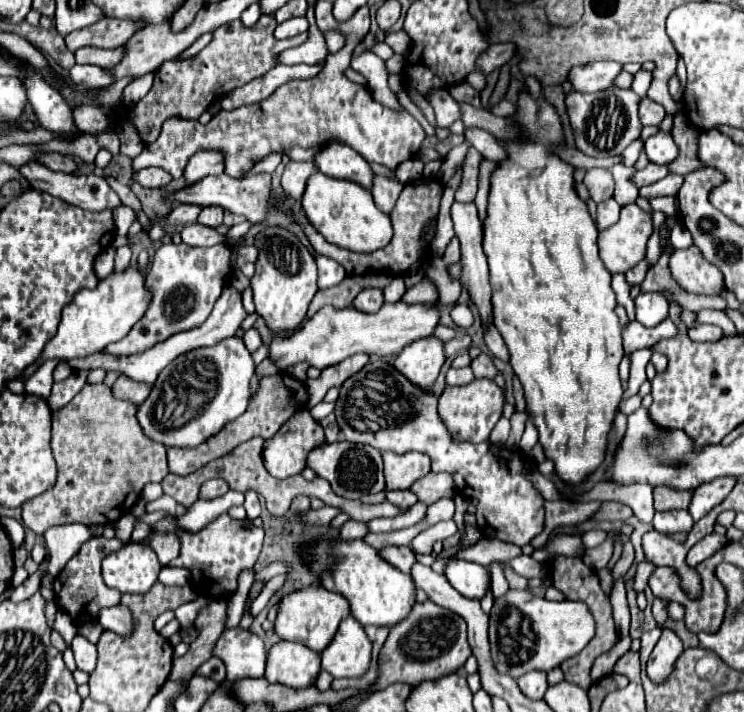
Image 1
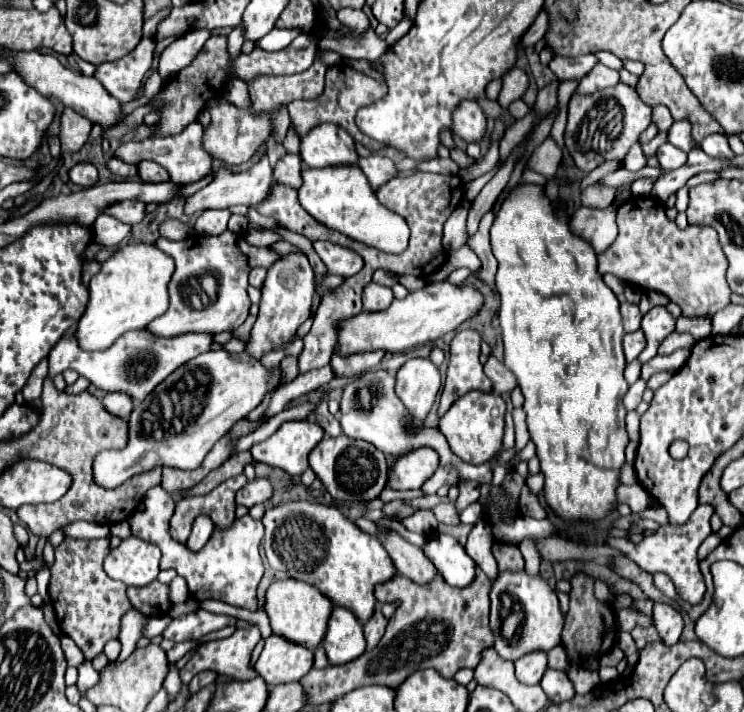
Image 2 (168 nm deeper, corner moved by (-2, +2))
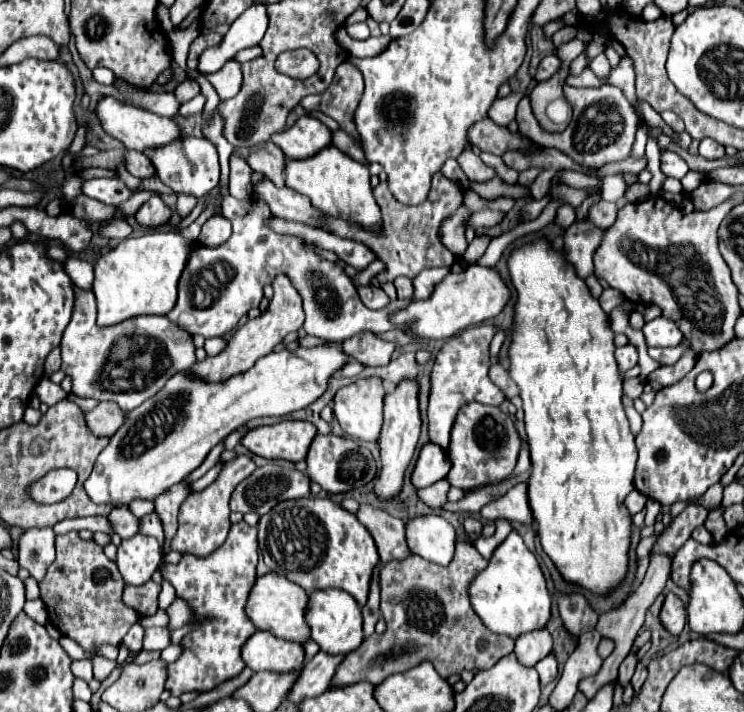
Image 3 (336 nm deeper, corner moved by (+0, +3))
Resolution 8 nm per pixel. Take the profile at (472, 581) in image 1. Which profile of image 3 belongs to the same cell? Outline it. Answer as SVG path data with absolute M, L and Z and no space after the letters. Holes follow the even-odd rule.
M418 515L406 523L408 549L432 563L450 563L454 557L456 531L438 515Z

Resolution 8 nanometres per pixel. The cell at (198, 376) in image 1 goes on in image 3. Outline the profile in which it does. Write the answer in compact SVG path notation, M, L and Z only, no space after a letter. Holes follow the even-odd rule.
M318 345L318 347L298 347L296 351L272 351L254 363L246 375L234 375L230 383L198 383L198 379L186 379L186 371L182 375L174 375L170 383L154 399L148 399L134 411L126 413L124 425L114 433L110 443L98 455L90 477L84 481L84 489L96 505L112 505L124 507L134 499L154 501L160 493L180 483L186 475L190 475L196 467L202 465L206 455L214 445L224 441L232 431L246 425L258 417L282 417L298 409L306 409L318 397L324 395L328 381L334 373L338 373L350 357L334 345Z

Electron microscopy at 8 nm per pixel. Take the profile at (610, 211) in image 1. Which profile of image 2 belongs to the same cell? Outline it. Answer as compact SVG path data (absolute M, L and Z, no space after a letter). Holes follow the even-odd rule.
M616 206L608 208L578 208L572 214L570 228L590 240L594 250L600 254L604 252L616 238L618 234L618 224L616 224Z

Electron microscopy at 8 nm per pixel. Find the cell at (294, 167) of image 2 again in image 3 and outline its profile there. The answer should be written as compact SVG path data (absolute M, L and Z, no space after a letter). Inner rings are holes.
M266 141L262 147L256 147L246 157L246 163L252 171L264 173L276 187L284 185L284 163L286 157L280 147L276 147L272 141Z

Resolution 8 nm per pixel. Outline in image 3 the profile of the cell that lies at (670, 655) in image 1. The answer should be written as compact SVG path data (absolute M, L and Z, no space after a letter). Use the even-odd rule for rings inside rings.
M674 593L666 595L666 601L664 601L662 611L660 611L660 621L664 623L664 627L672 635L682 633L682 629L686 625L686 607L684 607L684 601L678 595L674 595Z

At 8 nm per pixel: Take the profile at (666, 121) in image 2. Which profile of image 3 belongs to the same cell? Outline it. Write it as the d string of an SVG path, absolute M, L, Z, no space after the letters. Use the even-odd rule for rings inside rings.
M664 111L664 113L660 113L660 115L662 115L664 123L670 125L676 133L682 133L682 131L684 131L684 121L682 121L674 111Z

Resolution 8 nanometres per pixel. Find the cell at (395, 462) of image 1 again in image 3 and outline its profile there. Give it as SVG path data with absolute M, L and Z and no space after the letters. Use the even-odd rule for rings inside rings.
M426 443L420 451L418 463L414 467L412 473L412 483L416 489L428 487L440 479L444 479L450 471L452 463L446 455L446 451L442 447L438 447L436 443Z

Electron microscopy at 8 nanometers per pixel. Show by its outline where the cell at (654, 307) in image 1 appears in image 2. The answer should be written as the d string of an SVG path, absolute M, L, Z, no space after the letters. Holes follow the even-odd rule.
M654 306L646 312L646 316L642 318L642 330L646 334L648 346L638 356L640 364L646 364L650 358L656 356L660 342L674 330L674 324L676 324L676 320L664 306Z

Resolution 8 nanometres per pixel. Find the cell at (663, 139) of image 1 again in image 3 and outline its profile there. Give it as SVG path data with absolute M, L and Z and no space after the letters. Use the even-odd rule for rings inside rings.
M662 153L660 157L662 163L662 173L666 177L674 177L674 179L682 179L688 173L688 165L684 159L680 159L676 153Z

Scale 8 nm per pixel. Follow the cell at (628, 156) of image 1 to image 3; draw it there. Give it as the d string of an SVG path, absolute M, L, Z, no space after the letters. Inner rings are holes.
M565 204L561 206L556 212L555 222L564 230L567 229L575 220L575 208L570 205Z

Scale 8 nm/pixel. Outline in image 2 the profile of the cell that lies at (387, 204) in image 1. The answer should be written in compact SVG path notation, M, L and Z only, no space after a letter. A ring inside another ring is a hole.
M370 156L370 158L360 158L360 170L366 174L372 190L376 192L380 188L380 184L386 184L388 180L396 178L398 168L394 166L394 162L386 156Z

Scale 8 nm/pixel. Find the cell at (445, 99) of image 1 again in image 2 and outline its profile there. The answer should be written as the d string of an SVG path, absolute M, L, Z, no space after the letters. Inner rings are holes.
M464 100L458 104L452 112L452 134L464 138L466 142L480 142L486 134L486 116L476 102Z

